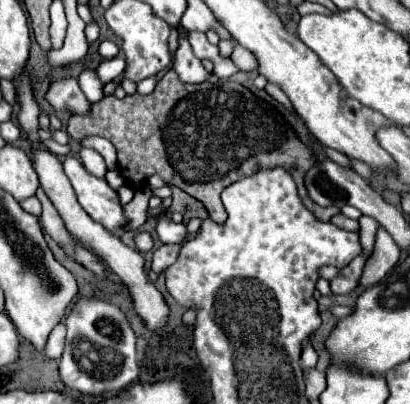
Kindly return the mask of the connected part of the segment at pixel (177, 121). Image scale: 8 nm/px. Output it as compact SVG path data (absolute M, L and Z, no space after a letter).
M169 70L155 86L151 96L143 94L133 94L125 98L115 98L115 96L105 96L99 102L91 104L87 114L73 114L67 122L67 132L69 136L77 142L87 136L103 136L111 140L111 144L117 148L117 164L119 170L129 186L143 186L143 182L151 174L159 174L169 186L177 186L189 196L197 198L203 202L203 206L209 212L209 218L213 218L217 224L223 224L227 220L227 212L223 204L219 202L219 194L233 182L247 178L259 170L267 168L285 168L291 172L297 188L301 202L305 208L314 214L322 222L328 222L340 212L337 206L320 207L309 200L305 186L303 186L303 172L307 172L313 166L313 158L307 146L301 144L301 140L295 136L295 132L287 126L283 116L275 110L269 108L267 102L259 100L253 96L245 86L237 82L227 82L227 80L215 80L215 82L203 82L203 84L183 84L173 70Z

